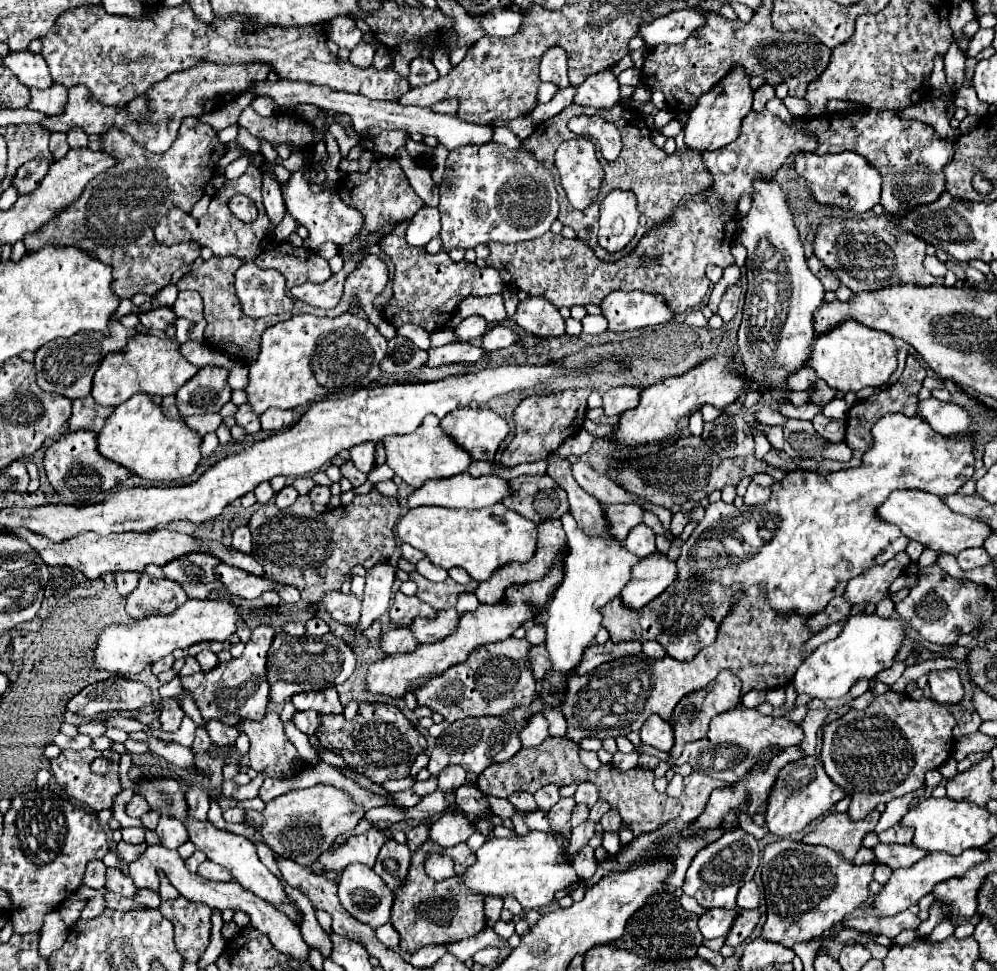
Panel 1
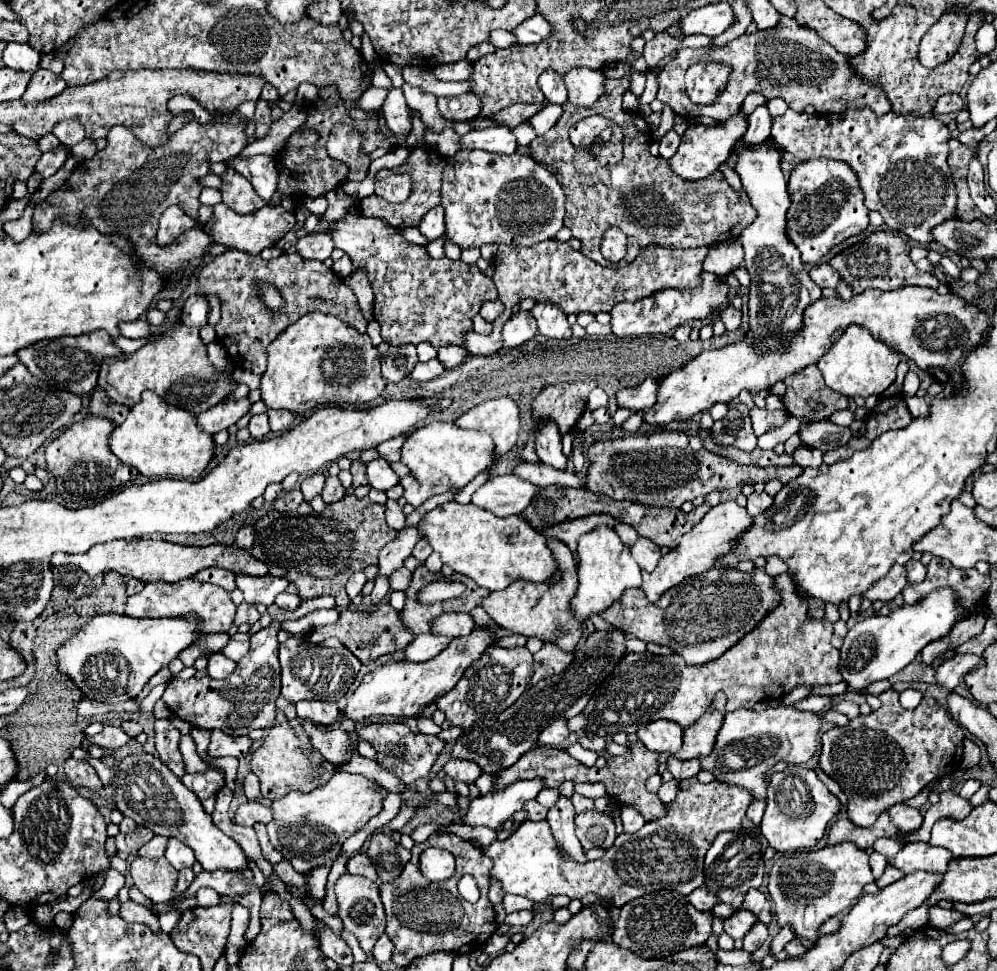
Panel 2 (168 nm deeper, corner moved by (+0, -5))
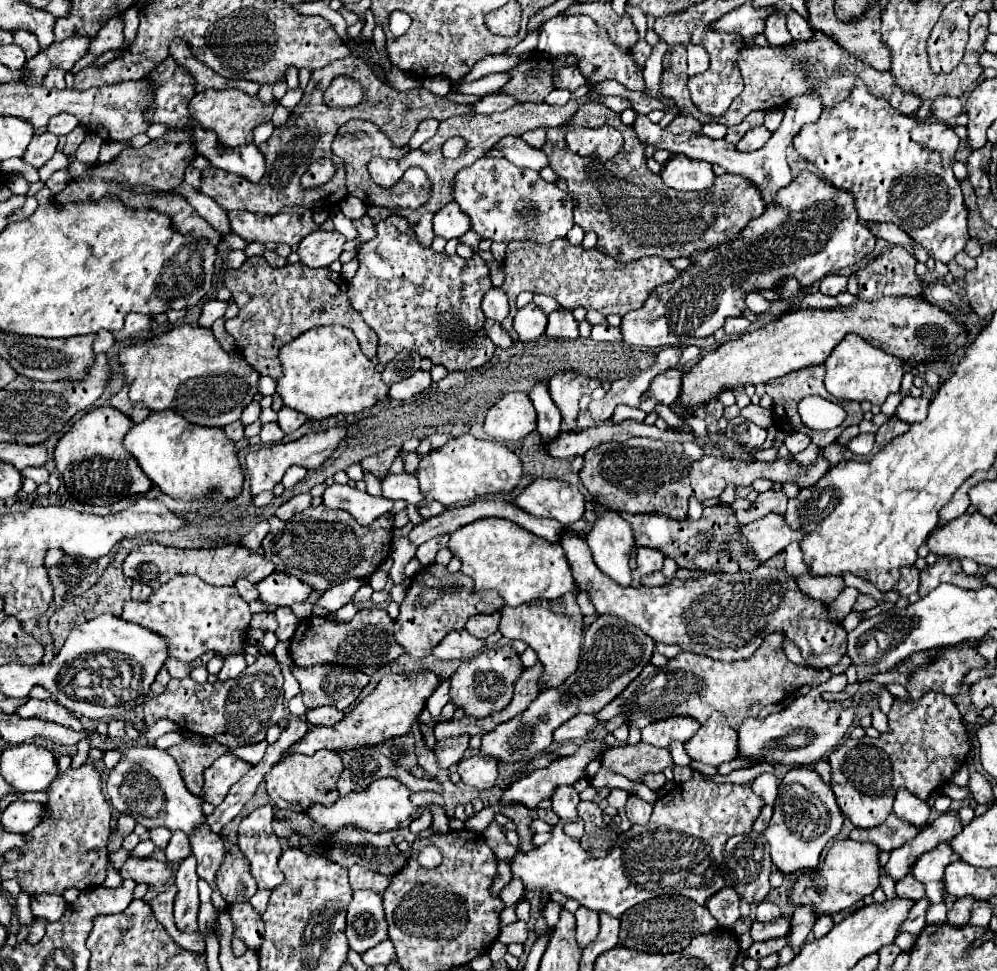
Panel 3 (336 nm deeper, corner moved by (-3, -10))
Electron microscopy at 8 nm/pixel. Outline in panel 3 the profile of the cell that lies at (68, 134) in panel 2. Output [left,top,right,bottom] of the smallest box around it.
[48,114,80,136]

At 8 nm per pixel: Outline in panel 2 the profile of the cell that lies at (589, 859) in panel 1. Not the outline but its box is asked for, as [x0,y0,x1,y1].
[547,797,587,863]

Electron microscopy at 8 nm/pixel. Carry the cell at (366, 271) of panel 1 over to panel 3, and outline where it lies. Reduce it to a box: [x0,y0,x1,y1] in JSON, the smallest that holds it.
[224,256,376,378]

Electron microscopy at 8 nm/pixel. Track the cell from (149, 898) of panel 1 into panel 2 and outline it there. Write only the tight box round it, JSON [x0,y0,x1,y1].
[158,911,180,933]

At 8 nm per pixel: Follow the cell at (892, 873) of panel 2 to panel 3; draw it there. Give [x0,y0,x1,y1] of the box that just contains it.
[896,874,924,900]

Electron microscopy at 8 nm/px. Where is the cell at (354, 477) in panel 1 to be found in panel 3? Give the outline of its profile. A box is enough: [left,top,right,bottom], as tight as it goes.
[360,446,400,480]

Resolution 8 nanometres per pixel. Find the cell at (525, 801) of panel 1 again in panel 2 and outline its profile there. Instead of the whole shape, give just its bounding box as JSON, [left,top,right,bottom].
[525,799,547,821]

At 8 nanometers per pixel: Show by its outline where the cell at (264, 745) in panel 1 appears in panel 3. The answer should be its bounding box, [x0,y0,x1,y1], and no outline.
[264,750,342,812]

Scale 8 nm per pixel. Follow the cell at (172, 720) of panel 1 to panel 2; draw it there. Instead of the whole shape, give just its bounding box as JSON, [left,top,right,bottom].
[155,719,185,777]

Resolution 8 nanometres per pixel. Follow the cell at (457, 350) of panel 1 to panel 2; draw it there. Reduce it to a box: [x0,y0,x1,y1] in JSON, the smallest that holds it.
[409,359,445,383]

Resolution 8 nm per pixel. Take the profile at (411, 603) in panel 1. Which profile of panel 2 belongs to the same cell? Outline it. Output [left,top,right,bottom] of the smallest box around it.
[307,605,413,661]

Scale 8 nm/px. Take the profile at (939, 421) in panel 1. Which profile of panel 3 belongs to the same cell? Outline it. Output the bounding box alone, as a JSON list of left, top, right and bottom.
[896,396,928,424]

